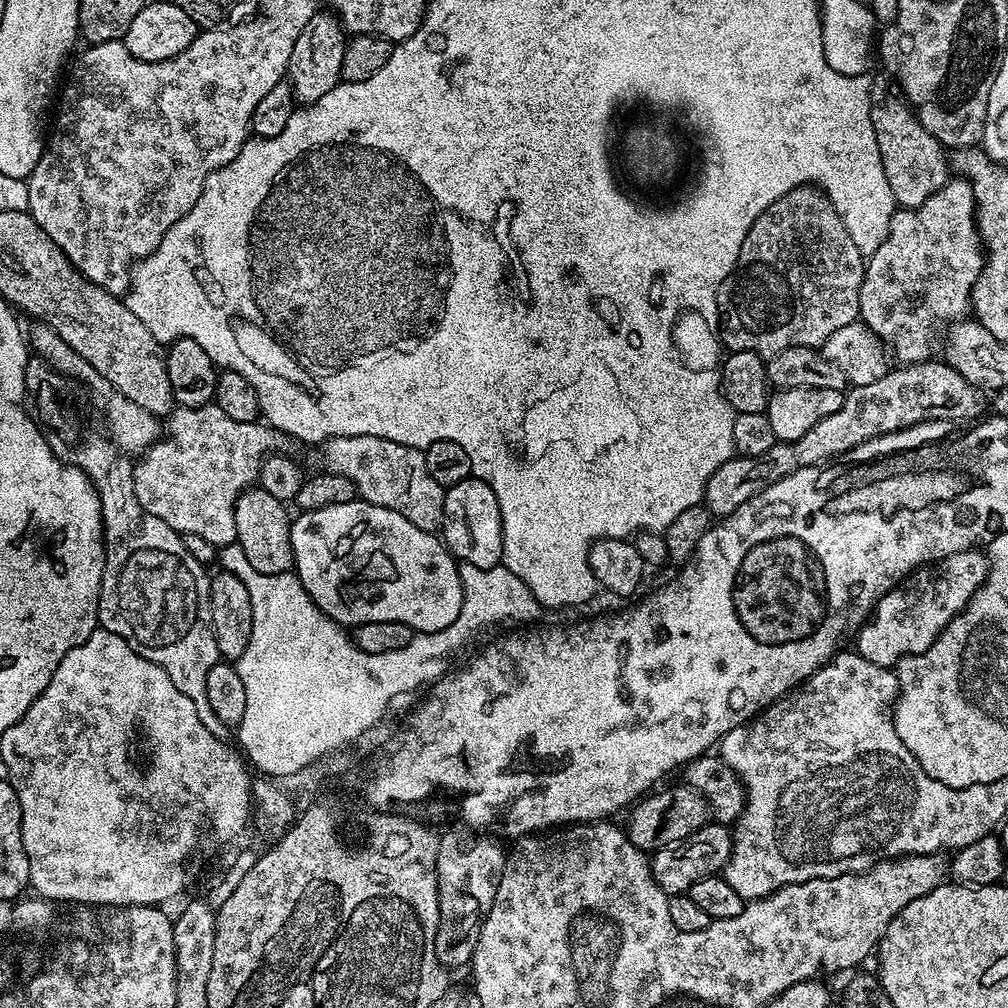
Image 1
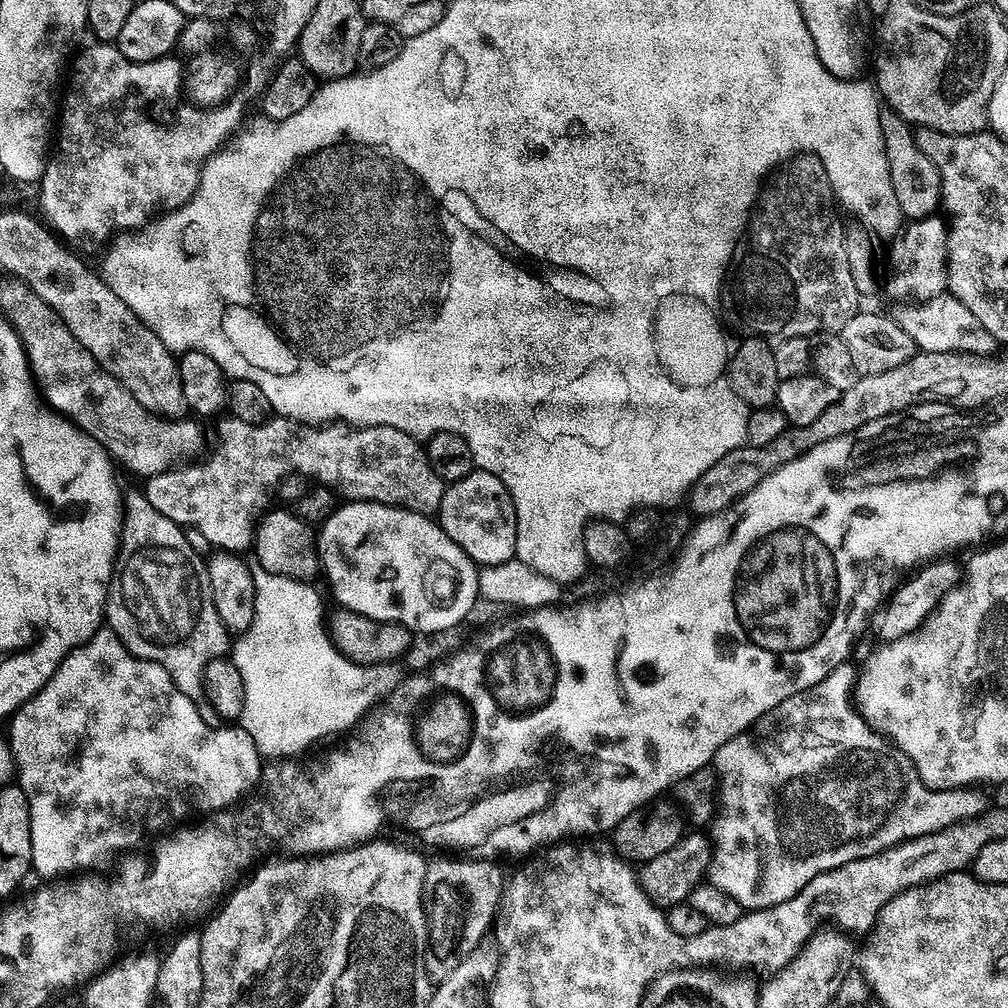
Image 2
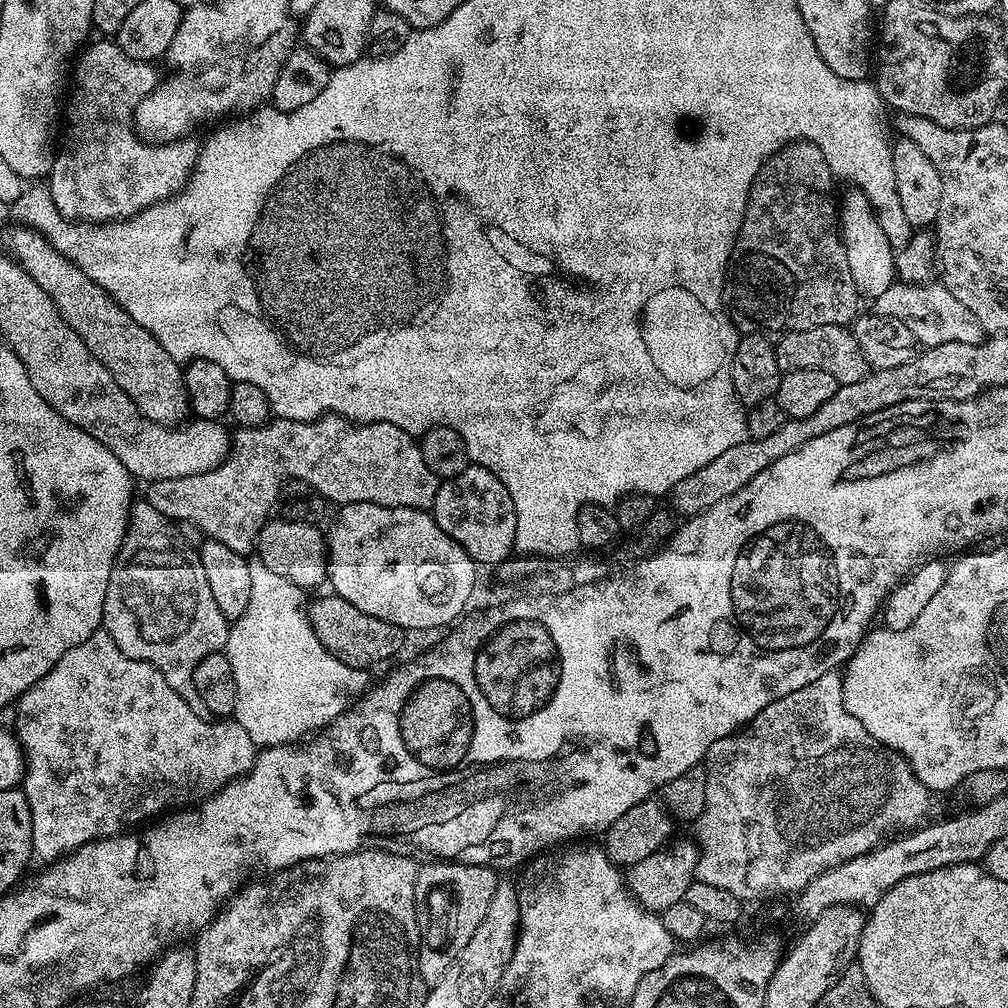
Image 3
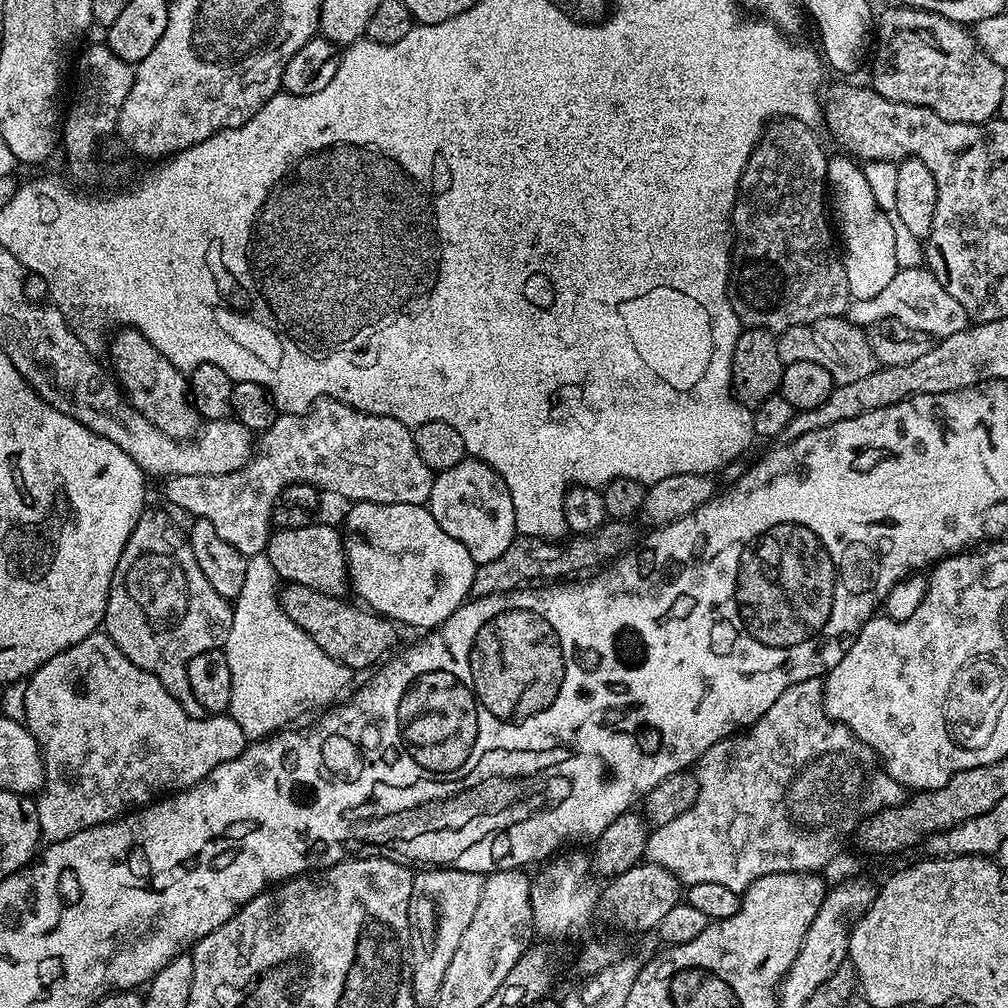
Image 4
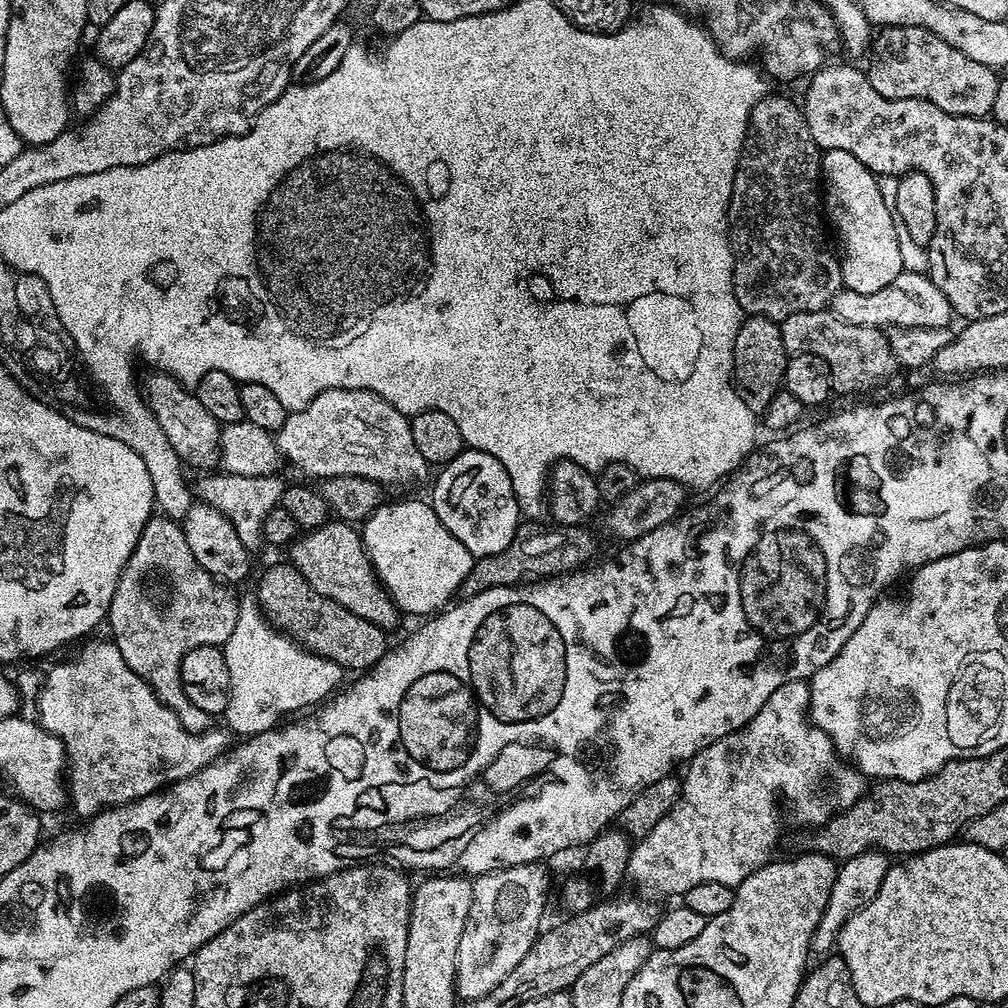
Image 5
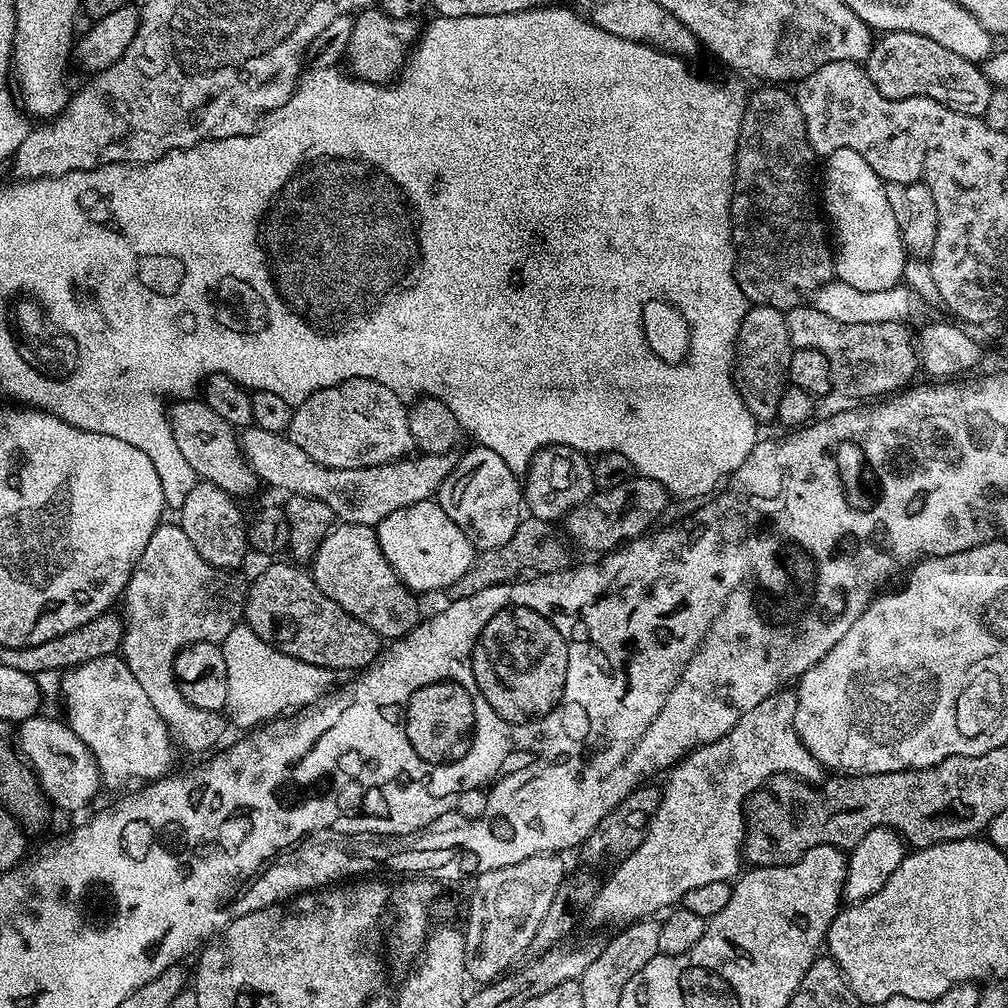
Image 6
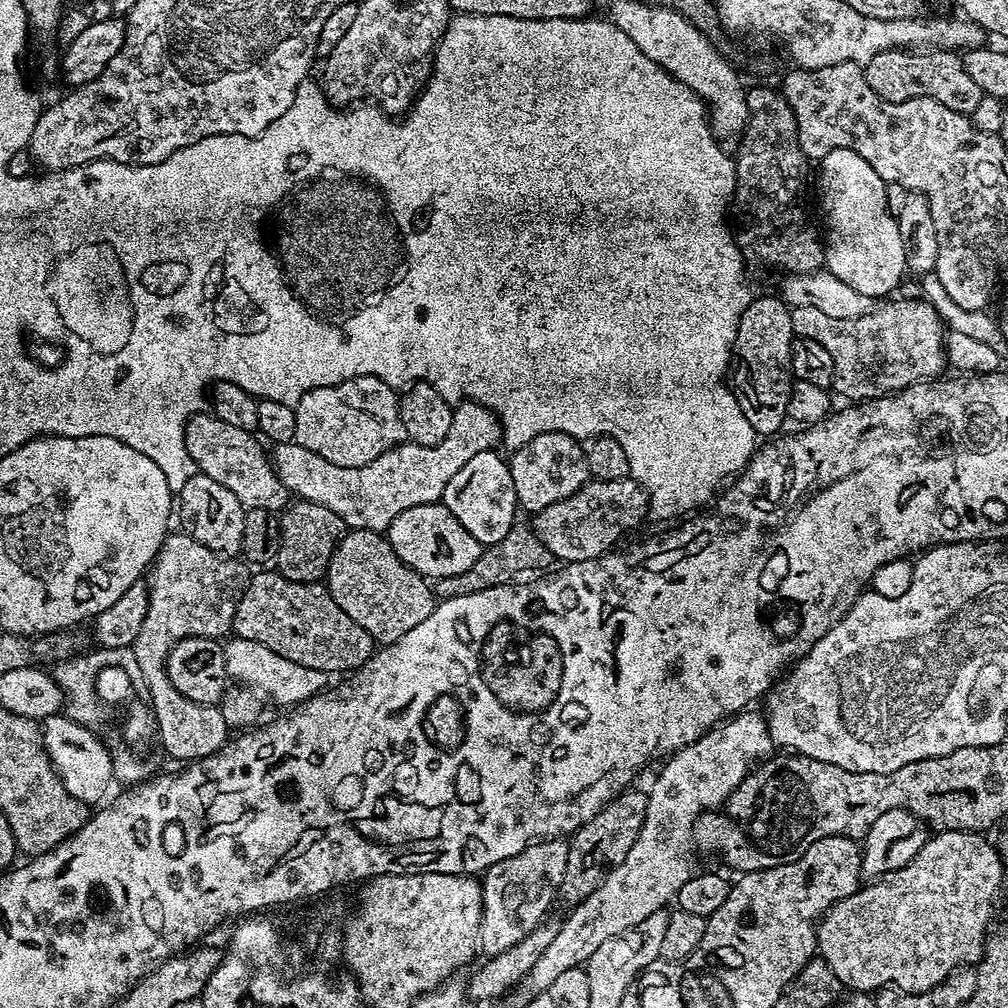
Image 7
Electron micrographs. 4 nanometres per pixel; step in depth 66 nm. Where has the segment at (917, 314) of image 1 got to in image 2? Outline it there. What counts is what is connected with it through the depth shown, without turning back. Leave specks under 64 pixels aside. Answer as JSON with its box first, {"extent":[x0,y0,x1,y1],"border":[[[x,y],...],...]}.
{"extent":[888,214,949,298],"border":[[[940,214],[905,223],[900,235],[891,241],[892,253],[888,264],[892,267],[892,281],[888,288],[896,296],[933,298],[945,291],[948,282],[948,233],[949,225]]]}

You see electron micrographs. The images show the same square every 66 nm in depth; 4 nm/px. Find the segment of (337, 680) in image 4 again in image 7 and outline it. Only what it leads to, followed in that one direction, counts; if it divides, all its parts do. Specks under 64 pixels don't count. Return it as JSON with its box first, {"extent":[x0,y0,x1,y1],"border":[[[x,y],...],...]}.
{"extent":[224,638,330,706],"border":[[[232,638],[224,644],[224,653],[226,670],[237,685],[247,686],[258,692],[261,697],[269,696],[276,704],[288,704],[287,706],[301,704],[303,700],[309,700],[311,696],[325,691],[330,684],[329,673],[310,670],[310,666],[298,666],[298,662],[290,662],[290,658],[282,658],[282,654],[274,654],[274,650],[266,650],[262,642]]]}

